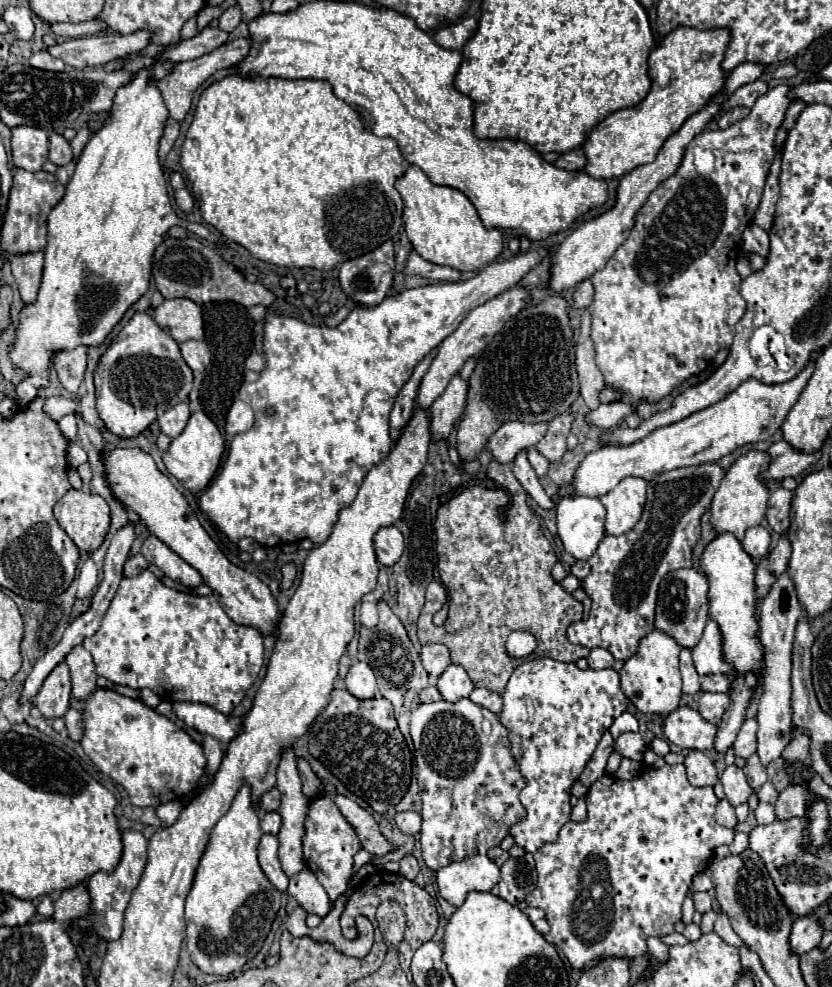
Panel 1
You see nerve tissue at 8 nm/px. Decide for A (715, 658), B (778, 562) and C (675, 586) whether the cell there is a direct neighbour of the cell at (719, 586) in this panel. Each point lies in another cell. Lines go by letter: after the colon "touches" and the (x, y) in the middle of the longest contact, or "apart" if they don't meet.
A: touches (722, 643)
B: touches (754, 586)
C: touches (708, 592)

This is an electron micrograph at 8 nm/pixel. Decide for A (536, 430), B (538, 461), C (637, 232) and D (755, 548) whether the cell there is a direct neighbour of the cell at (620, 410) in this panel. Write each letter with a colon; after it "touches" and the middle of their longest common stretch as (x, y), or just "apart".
A: apart
B: apart
C: touches (628, 402)
D: apart

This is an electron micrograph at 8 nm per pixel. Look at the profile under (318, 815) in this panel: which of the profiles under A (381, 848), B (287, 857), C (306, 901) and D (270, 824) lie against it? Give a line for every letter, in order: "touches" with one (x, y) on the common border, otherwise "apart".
A: touches (348, 822)
B: touches (304, 833)
C: touches (319, 883)
D: apart

